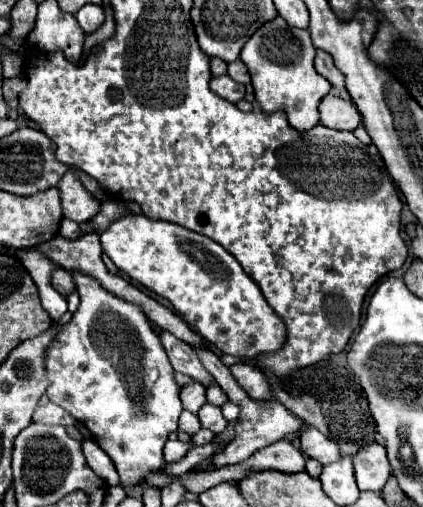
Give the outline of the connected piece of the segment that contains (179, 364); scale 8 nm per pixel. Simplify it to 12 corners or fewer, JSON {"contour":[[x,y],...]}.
{"contour":[[165,330],[161,344],[173,370],[189,374],[203,386],[213,376],[201,368],[193,348]]}

